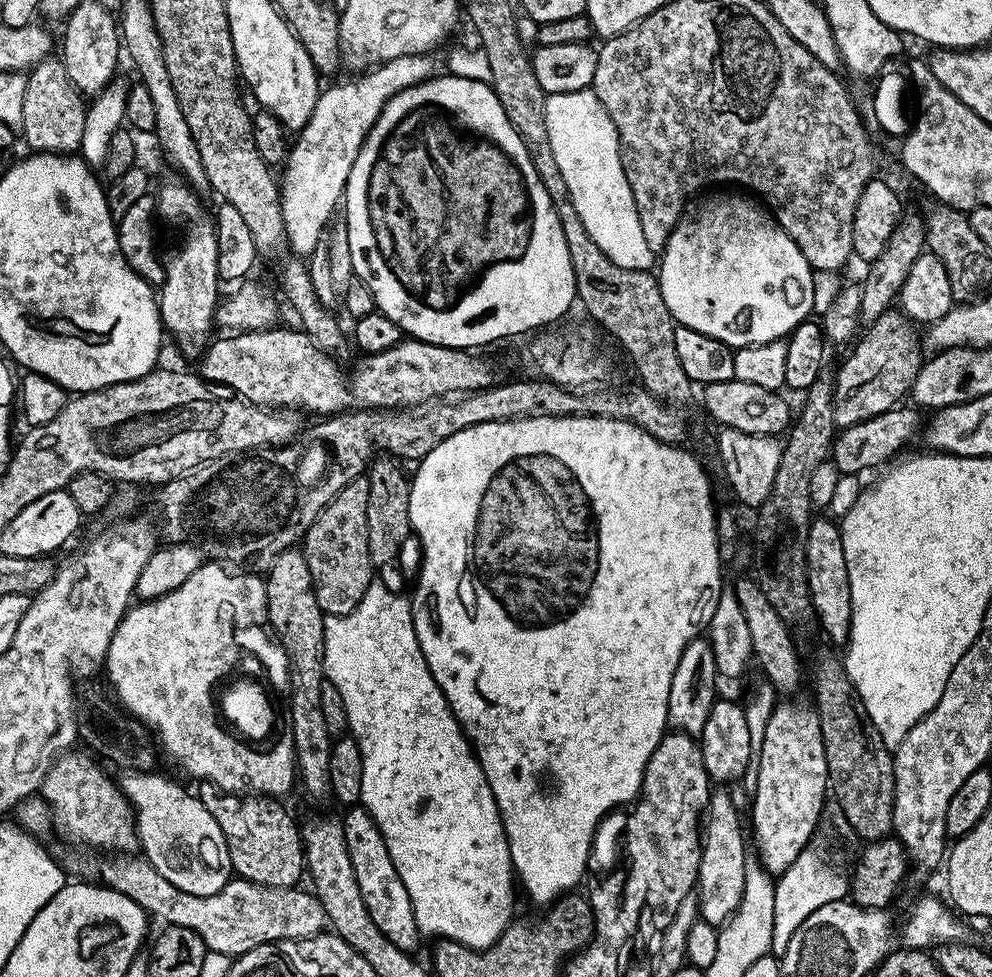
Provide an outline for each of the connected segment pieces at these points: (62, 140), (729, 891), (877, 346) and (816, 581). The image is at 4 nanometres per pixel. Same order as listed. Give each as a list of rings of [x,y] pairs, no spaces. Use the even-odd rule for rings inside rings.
[[[49,58],[27,73],[25,96],[22,106],[22,140],[29,144],[33,153],[63,152],[76,154],[80,151],[82,129],[86,127],[85,97],[72,85],[66,74],[63,59]]]
[[[716,790],[709,795],[706,819],[702,824],[700,869],[696,875],[700,919],[719,930],[732,918],[742,902],[746,874],[750,867],[750,848],[746,843],[746,824],[740,821],[740,812],[732,801],[731,791]]]
[[[889,310],[866,328],[864,337],[861,335],[851,345],[852,353],[845,358],[844,365],[835,369],[834,422],[837,429],[866,422],[866,418],[874,418],[897,407],[903,401],[900,399],[911,393],[922,363],[922,336],[916,333],[916,328],[917,325],[903,312]]]
[[[813,519],[806,538],[806,574],[810,582],[812,611],[832,646],[848,643],[852,625],[852,603],[850,602],[850,574],[846,574],[846,550],[842,546],[839,527],[831,519]]]

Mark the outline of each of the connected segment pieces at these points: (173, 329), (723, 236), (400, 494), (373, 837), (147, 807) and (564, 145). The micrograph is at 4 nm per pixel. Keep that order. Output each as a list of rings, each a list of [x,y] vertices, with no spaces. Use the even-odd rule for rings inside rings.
[[[179,178],[168,180],[161,186],[160,192],[155,193],[156,210],[161,217],[168,219],[168,224],[176,228],[180,235],[180,245],[172,257],[167,257],[164,265],[164,283],[159,285],[158,299],[160,302],[160,321],[164,323],[165,333],[176,339],[180,352],[192,362],[199,361],[204,355],[204,349],[213,339],[212,328],[216,324],[216,309],[221,299],[220,287],[222,281],[218,274],[218,238],[216,237],[216,222],[211,211],[208,212],[200,205],[201,197],[188,184]]]
[[[716,190],[713,192],[716,192],[713,196],[705,195],[703,197],[705,200],[700,205],[696,205],[696,202],[689,203],[684,213],[681,214],[680,220],[676,223],[675,230],[668,235],[668,242],[658,260],[658,268],[660,264],[658,279],[662,298],[666,298],[666,306],[670,310],[672,319],[676,321],[677,325],[690,330],[698,330],[702,334],[710,334],[710,338],[718,338],[733,350],[787,337],[803,320],[807,320],[813,315],[812,303],[815,302],[816,292],[818,292],[818,285],[812,280],[814,270],[806,262],[802,250],[798,250],[798,246],[790,238],[790,234],[786,234],[786,230],[780,228],[780,225],[776,223],[775,216],[759,199],[740,190]]]
[[[384,454],[373,459],[367,473],[368,505],[366,506],[366,522],[368,523],[368,545],[373,565],[392,564],[400,556],[408,536],[413,535],[410,522],[410,490],[409,477],[393,457]]]
[[[352,806],[345,812],[348,813],[342,816],[342,823],[346,850],[350,854],[350,866],[354,866],[354,878],[358,878],[358,894],[362,894],[362,902],[366,902],[374,926],[378,926],[398,950],[415,953],[422,937],[414,918],[410,894],[406,894],[406,886],[402,886],[402,878],[398,878],[398,870],[394,870],[390,850],[386,850],[386,838],[382,838],[382,830],[378,830],[374,818],[363,806]]]
[[[128,770],[118,780],[124,797],[132,804],[136,818],[136,839],[143,858],[171,885],[187,894],[218,894],[234,876],[222,826],[214,822],[214,814],[206,810],[199,795],[192,793],[191,796],[182,785],[156,775]]]
[[[585,90],[548,96],[546,130],[550,130],[550,150],[554,150],[554,159],[558,161],[558,170],[562,170],[566,186],[570,186],[570,198],[574,202],[574,210],[578,210],[578,218],[582,218],[582,226],[586,226],[586,234],[590,234],[590,238],[598,242],[602,254],[609,256],[618,266],[630,270],[651,269],[654,253],[650,246],[646,246],[646,238],[642,238],[642,225],[638,223],[634,194],[630,190],[630,182],[626,182],[622,166],[618,130],[614,130],[614,122],[610,122],[610,114],[606,114],[595,92]]]

